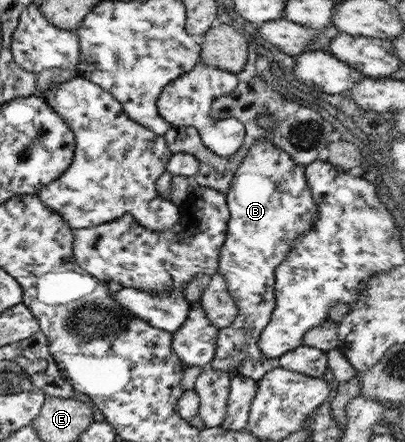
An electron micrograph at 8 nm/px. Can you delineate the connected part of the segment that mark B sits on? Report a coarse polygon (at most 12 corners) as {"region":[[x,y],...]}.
{"region":[[265,138],[226,193],[218,271],[236,304],[211,369],[318,384],[326,352],[264,357],[275,269],[317,222],[304,167]]}

